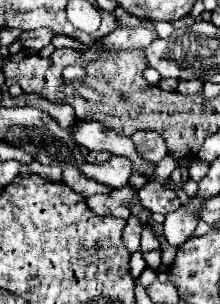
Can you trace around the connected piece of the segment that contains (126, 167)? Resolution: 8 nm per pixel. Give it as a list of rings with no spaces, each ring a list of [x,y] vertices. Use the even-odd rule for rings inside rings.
[[[112,157],[108,163],[104,165],[92,165],[86,163],[84,167],[80,167],[80,171],[92,179],[96,179],[98,183],[104,183],[112,189],[122,189],[124,185],[128,185],[130,175],[132,175],[132,163],[128,163],[128,159],[124,157]]]

